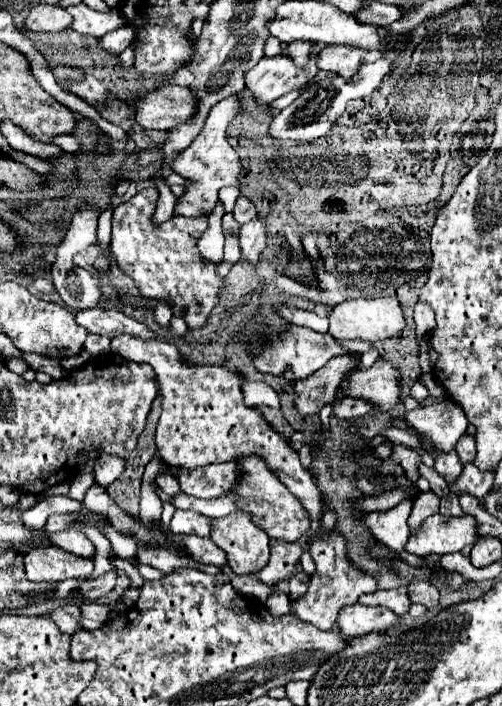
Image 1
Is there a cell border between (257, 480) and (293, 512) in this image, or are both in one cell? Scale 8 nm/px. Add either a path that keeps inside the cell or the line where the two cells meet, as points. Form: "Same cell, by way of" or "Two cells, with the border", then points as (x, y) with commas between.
Same cell, by way of (275, 498)

